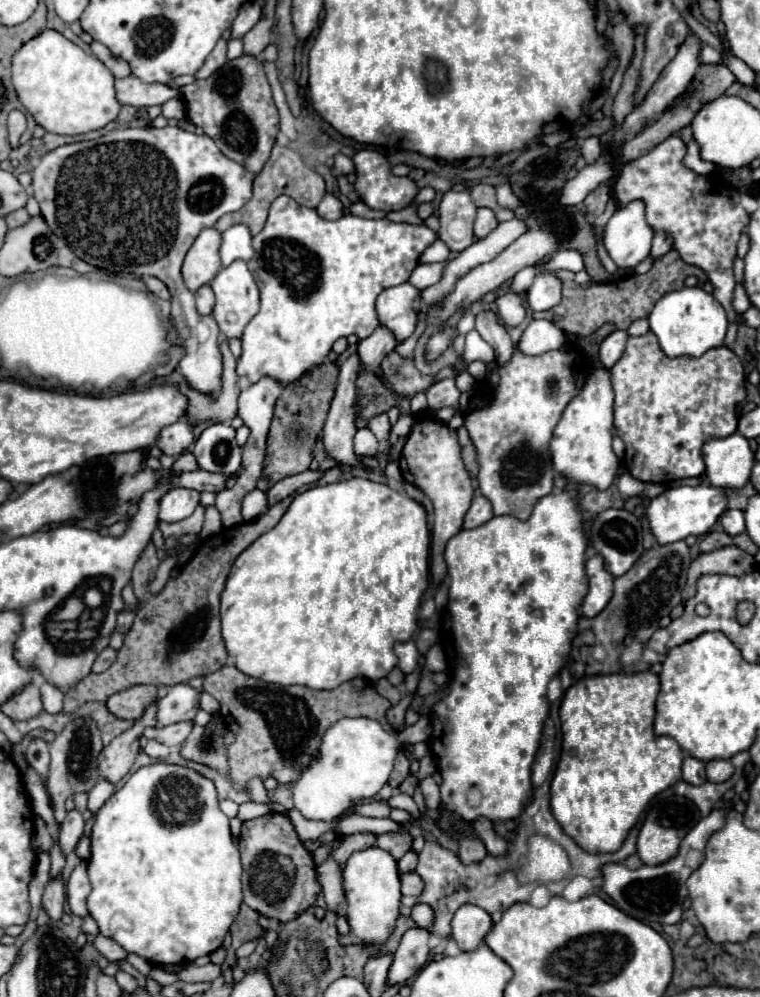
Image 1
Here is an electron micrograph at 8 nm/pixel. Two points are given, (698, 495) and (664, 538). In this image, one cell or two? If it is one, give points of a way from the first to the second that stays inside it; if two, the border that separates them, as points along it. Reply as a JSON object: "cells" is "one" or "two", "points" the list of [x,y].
{"cells":"one","points":[[698,508]]}

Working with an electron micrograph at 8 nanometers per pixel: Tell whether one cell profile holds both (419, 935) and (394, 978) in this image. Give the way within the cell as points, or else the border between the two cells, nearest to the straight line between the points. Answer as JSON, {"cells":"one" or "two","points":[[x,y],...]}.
{"cells":"one","points":[[398,969]]}

